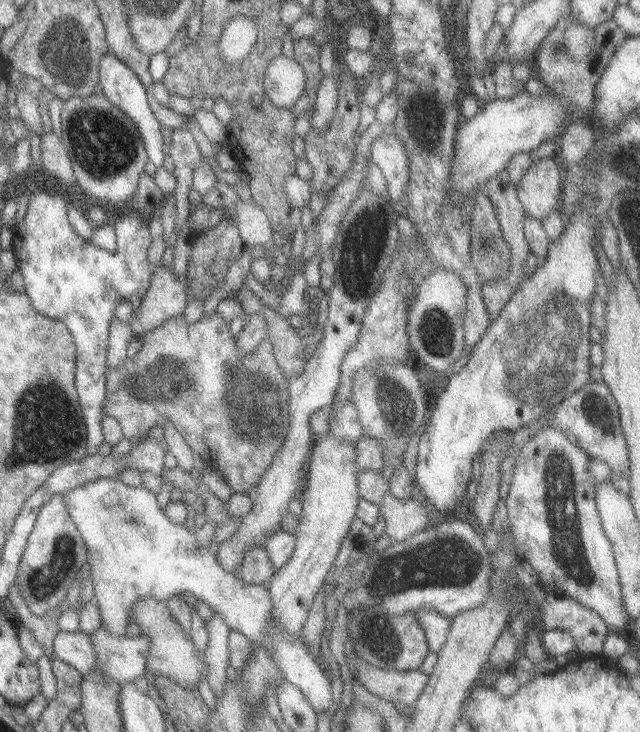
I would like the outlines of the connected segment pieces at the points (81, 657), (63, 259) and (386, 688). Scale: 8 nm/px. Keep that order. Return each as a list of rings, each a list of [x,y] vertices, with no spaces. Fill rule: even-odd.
[[[79,630],[59,631],[52,643],[54,659],[67,663],[81,675],[93,669],[95,655],[88,634]]]
[[[33,190],[33,194],[29,197],[28,203],[26,205],[26,213],[23,219],[13,226],[13,236],[11,236],[11,250],[14,254],[16,260],[16,269],[19,270],[21,278],[23,280],[24,293],[28,296],[28,301],[31,303],[31,306],[35,309],[35,312],[39,313],[45,318],[55,320],[60,322],[62,325],[65,325],[65,328],[68,330],[71,338],[71,345],[74,347],[74,388],[75,394],[77,394],[77,402],[79,402],[79,412],[80,417],[82,418],[82,423],[86,428],[85,436],[85,452],[86,455],[95,454],[105,450],[103,445],[103,437],[101,437],[101,418],[103,418],[103,402],[105,402],[105,359],[106,359],[106,350],[107,350],[107,341],[108,341],[108,326],[110,325],[111,319],[113,317],[114,308],[121,302],[127,301],[133,295],[139,295],[140,298],[142,294],[146,291],[146,288],[149,284],[149,279],[151,273],[149,273],[149,268],[147,267],[147,246],[150,243],[150,237],[147,230],[148,222],[143,220],[143,216],[119,216],[117,220],[111,221],[111,225],[114,228],[114,235],[117,236],[117,242],[115,245],[115,250],[113,252],[107,252],[106,250],[101,250],[100,248],[93,247],[89,242],[86,242],[71,229],[71,226],[67,222],[66,207],[69,206],[67,197],[51,194],[48,190]]]
[[[359,662],[355,666],[354,678],[365,690],[371,692],[374,700],[400,702],[412,706],[423,690],[428,675],[413,671],[383,671],[381,668]]]

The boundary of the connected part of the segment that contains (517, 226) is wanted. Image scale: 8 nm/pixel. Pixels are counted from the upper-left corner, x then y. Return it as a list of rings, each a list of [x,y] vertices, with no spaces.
[[[504,168],[495,174],[495,176],[488,178],[486,184],[481,188],[481,195],[487,197],[493,205],[500,233],[506,242],[507,248],[510,250],[510,271],[505,281],[509,287],[515,288],[517,284],[521,282],[519,278],[522,276],[521,269],[523,267],[523,259],[530,250],[524,239],[524,212],[520,202],[517,200],[515,185],[509,182],[509,175]]]

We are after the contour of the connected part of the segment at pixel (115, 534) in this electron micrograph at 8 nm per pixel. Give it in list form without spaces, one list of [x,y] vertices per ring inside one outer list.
[[[98,478],[69,489],[62,494],[63,507],[69,521],[78,530],[86,548],[86,560],[89,564],[89,578],[93,581],[92,599],[100,616],[100,627],[114,635],[127,636],[128,610],[137,600],[145,597],[167,602],[172,596],[189,592],[193,598],[210,606],[223,619],[227,628],[246,636],[252,643],[263,645],[282,674],[283,680],[293,686],[306,698],[309,706],[316,712],[328,713],[332,705],[330,679],[318,666],[315,658],[306,651],[299,638],[292,640],[282,634],[270,620],[271,601],[268,590],[263,585],[245,585],[233,573],[223,570],[217,562],[212,548],[202,548],[195,541],[193,531],[185,525],[173,525],[155,502],[155,494],[139,486],[127,486],[117,478]]]

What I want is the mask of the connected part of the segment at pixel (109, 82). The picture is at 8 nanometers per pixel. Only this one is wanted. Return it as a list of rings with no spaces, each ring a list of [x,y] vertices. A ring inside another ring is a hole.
[[[107,54],[99,59],[97,65],[97,82],[101,88],[100,95],[107,99],[117,110],[120,110],[135,125],[135,130],[141,142],[143,143],[145,154],[149,164],[153,164],[155,168],[161,167],[163,162],[163,152],[161,151],[162,134],[160,133],[161,125],[157,119],[153,117],[153,113],[149,109],[145,96],[145,87],[131,69],[123,64],[120,60]]]

